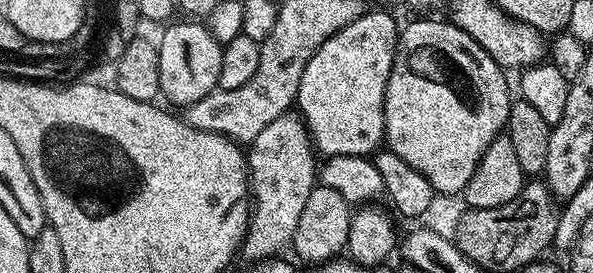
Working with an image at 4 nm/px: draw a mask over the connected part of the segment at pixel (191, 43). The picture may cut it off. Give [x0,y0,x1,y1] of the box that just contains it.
[156,19,224,107]

